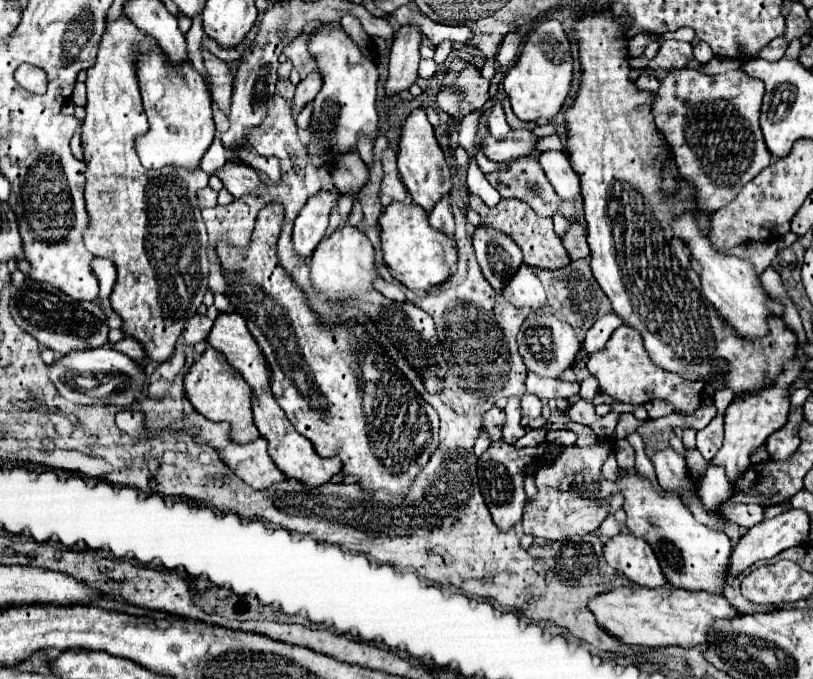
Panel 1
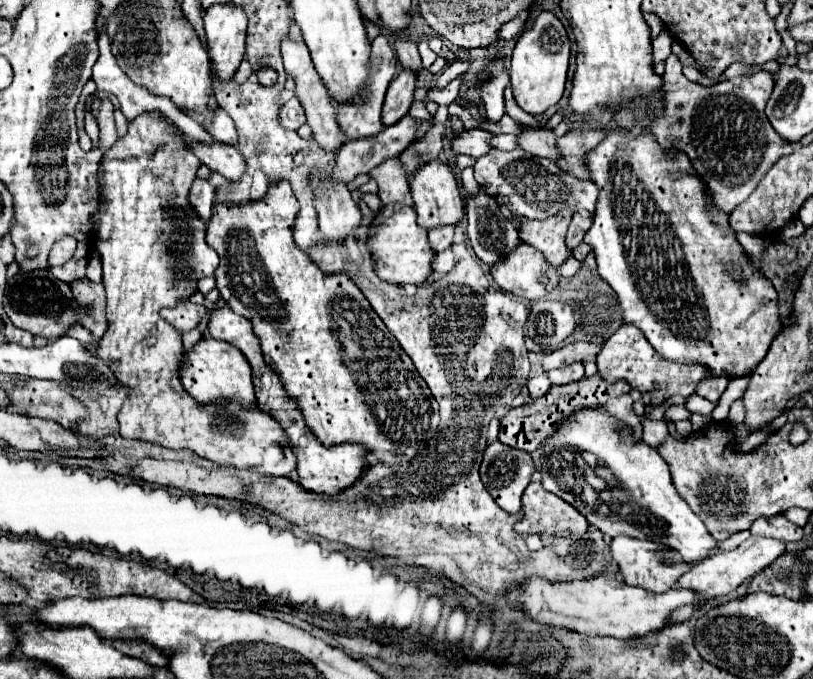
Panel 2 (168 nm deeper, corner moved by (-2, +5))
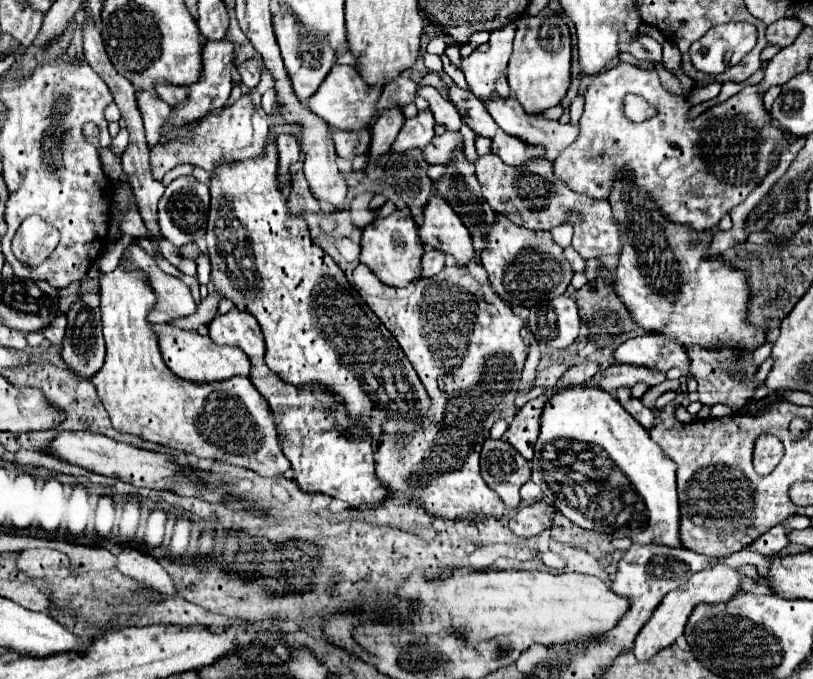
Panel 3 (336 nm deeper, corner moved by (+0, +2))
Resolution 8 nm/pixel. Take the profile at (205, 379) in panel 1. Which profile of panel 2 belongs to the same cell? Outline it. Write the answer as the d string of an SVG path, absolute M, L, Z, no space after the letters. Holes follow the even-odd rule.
M209 334L203 336L191 350L183 354L179 378L185 390L197 400L197 402L211 402L215 398L235 398L239 396L243 400L243 406L253 406L255 394L253 394L253 382L251 382L251 366L241 350L231 346L229 342L221 342L211 338Z

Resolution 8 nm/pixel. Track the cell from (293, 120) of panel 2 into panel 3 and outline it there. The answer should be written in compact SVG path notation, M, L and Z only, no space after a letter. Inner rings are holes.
M281 133L275 139L277 151L279 151L279 177L283 177L287 183L291 183L291 167L299 161L299 145L295 135Z

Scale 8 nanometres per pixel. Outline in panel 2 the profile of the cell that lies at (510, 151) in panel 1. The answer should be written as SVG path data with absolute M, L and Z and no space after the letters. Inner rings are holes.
M459 130L457 136L453 136L451 140L451 150L453 154L467 154L473 158L481 158L491 148L489 146L491 136L493 134L485 130Z

